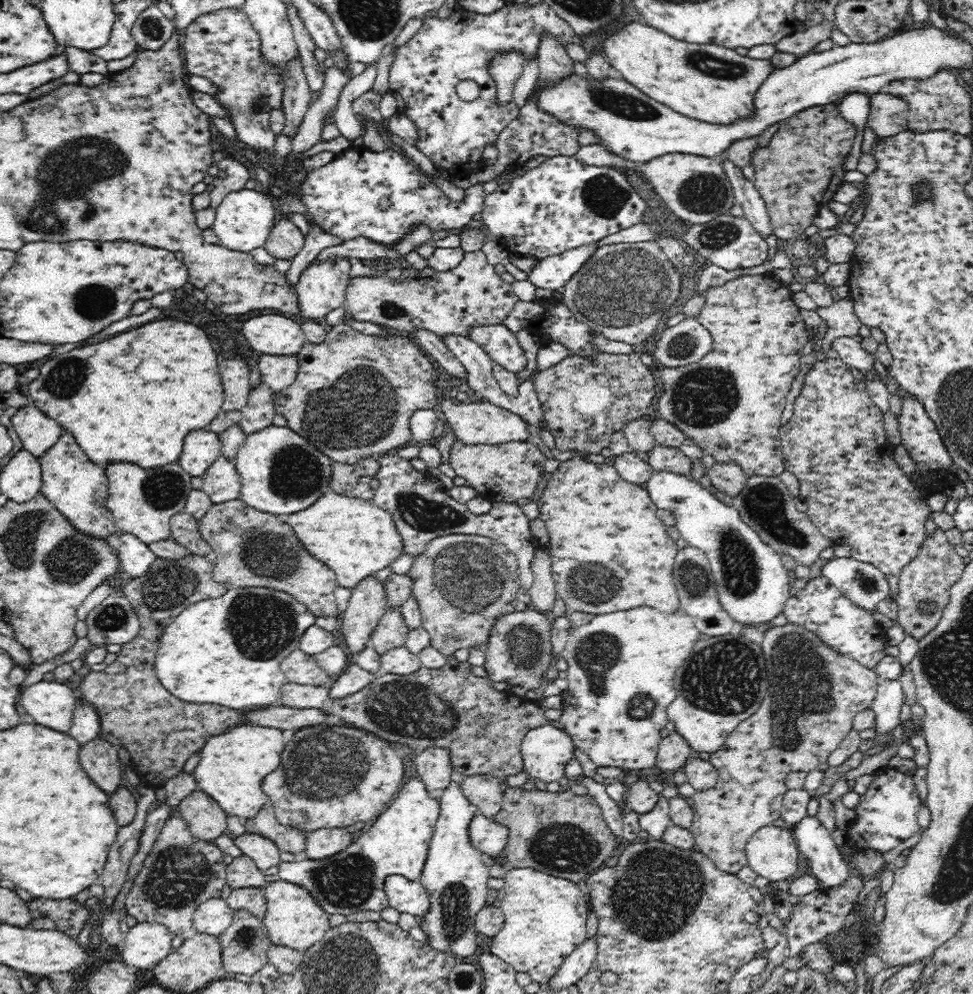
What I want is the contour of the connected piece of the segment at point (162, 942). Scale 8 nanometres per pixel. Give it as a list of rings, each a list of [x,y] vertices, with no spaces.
[[[138,923],[129,928],[120,946],[122,960],[130,966],[153,969],[173,952],[173,936],[162,924]]]

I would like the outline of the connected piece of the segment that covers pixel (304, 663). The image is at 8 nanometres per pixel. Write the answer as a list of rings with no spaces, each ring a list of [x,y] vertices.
[[[299,648],[281,662],[280,669],[288,683],[322,688],[328,686],[333,679],[312,655],[302,652]]]

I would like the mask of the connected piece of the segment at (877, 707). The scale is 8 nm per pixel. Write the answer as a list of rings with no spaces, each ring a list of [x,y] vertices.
[[[883,679],[878,685],[876,697],[870,706],[877,714],[875,730],[890,733],[900,720],[900,708],[905,700],[903,689],[899,679]]]

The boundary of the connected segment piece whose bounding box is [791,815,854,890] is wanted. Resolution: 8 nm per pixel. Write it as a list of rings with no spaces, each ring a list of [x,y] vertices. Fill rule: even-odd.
[[[808,815],[791,829],[799,852],[810,862],[812,875],[820,885],[833,890],[842,888],[854,868],[842,858],[830,831],[816,817]]]

